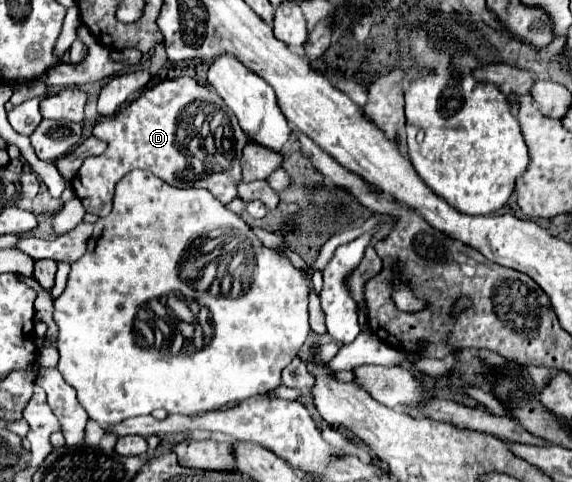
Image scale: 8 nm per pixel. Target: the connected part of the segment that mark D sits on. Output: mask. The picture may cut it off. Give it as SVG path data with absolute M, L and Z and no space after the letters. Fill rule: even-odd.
M193 77L165 79L131 105L121 109L115 117L103 119L103 125L93 127L93 137L99 137L107 143L105 153L99 157L87 157L71 181L75 195L83 203L87 213L105 217L111 213L111 201L115 185L133 169L145 169L175 187L203 187L211 191L223 205L231 203L237 197L237 183L241 181L241 149L245 147L245 135L233 115L233 111L219 99L219 95L201 85ZM207 121L217 121L219 129L211 131L215 145L191 147L193 137L201 135L201 127Z

